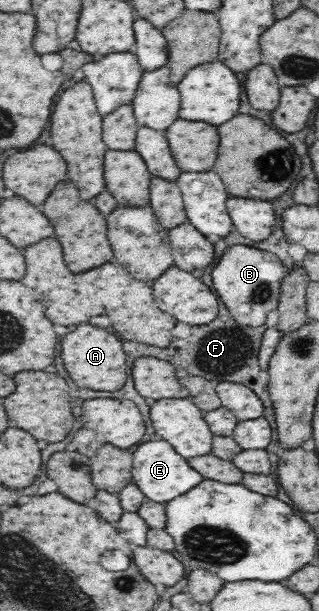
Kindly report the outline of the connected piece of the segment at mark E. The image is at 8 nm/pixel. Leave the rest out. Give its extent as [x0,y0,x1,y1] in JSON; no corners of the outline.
[132,442,204,502]

